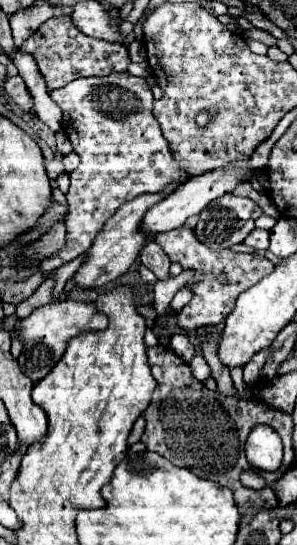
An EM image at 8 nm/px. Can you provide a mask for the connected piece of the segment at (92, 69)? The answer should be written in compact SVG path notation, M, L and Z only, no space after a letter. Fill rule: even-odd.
M71 16L49 18L39 30L39 34L29 36L23 44L23 52L31 52L35 62L47 82L49 90L61 88L81 76L107 76L113 72L125 72L129 66L129 52L123 44L111 44L105 40L89 38L73 24ZM31 48L31 50L29 50Z

